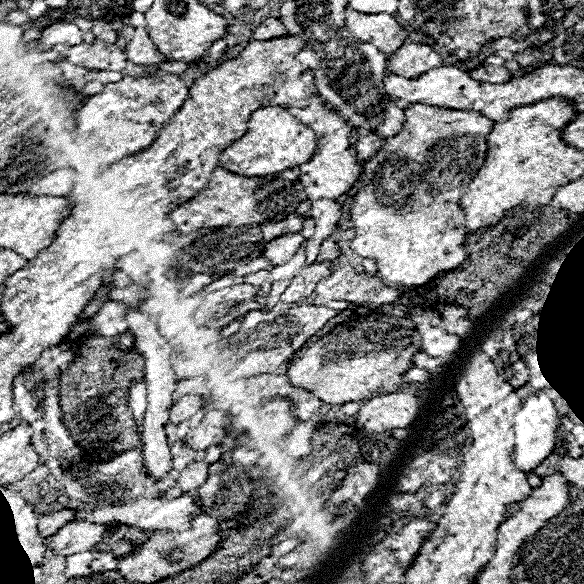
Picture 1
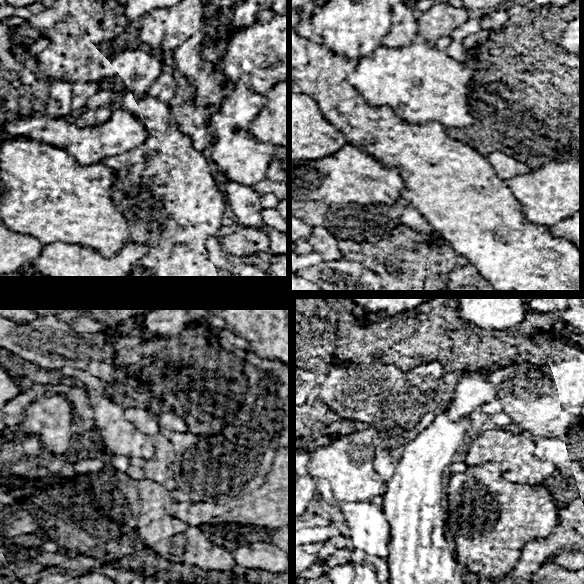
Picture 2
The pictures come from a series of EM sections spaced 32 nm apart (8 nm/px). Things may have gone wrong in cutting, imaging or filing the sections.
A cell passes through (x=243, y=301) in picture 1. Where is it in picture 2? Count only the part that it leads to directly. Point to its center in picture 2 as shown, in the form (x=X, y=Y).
(x=337, y=278)

